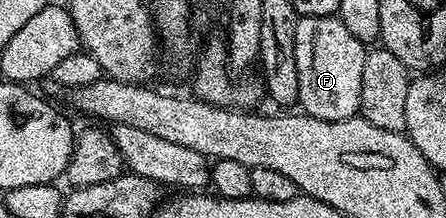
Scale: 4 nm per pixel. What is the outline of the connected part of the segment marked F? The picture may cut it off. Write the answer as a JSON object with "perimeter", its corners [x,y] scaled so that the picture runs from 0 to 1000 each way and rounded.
{"perimeter":[[[675,78],[664,115],[664,353],[668,358],[666,486],[684,523],[717,555],[771,555],[805,523],[807,390],[816,372],[816,280],[823,220],[780,133],[767,92],[735,78]]]}

